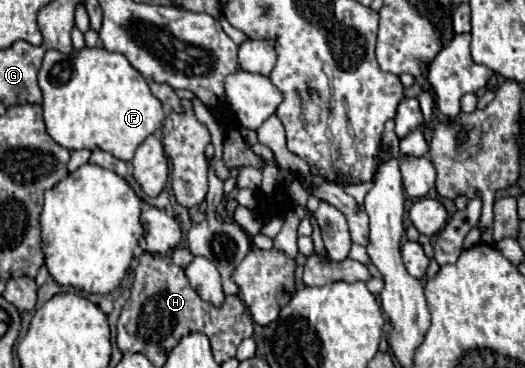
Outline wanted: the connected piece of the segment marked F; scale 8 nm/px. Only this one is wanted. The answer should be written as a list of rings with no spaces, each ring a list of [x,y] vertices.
[[[83,48],[71,54],[49,50],[39,70],[43,116],[49,136],[67,150],[105,150],[129,162],[141,142],[165,120],[163,104],[151,94],[147,80],[123,54],[105,48]]]

